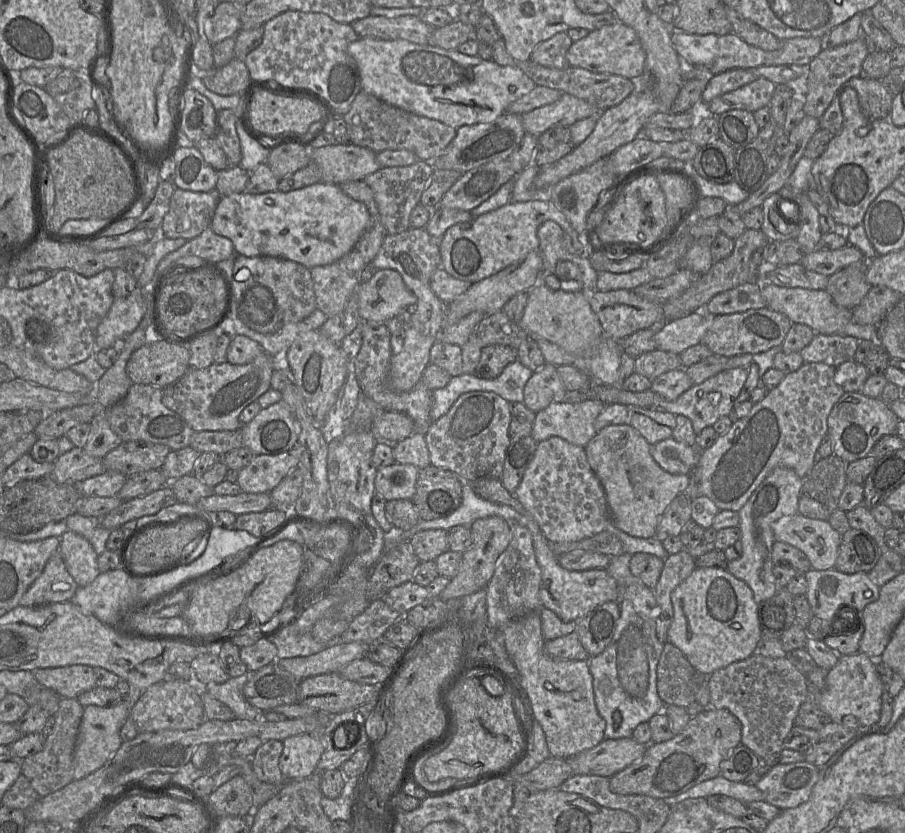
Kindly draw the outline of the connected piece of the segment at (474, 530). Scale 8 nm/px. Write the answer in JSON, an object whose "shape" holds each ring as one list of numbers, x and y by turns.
{"shape":[[491,516,477,519,470,527,471,544,462,553,462,558,457,574,449,579,446,588,438,596,443,601,461,599,481,589,486,588,496,566,511,541,511,529,508,522,501,517]]}

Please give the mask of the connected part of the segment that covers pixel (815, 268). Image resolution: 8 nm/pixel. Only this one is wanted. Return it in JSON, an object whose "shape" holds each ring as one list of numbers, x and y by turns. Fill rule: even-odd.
{"shape":[[847,244,836,250,816,250,805,253,800,263,807,269,827,277,856,263,862,263,863,253,855,246]]}

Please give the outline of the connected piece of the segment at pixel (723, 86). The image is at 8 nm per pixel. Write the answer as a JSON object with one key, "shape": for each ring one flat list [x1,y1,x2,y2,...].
{"shape":[[733,68,716,74,707,82,701,96,701,104,708,105,714,98,736,90,755,79,756,75,745,68]]}

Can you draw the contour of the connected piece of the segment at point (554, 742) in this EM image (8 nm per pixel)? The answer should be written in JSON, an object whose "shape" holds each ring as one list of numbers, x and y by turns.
{"shape":[[530,613,498,630,502,631,507,653,520,673,531,713,544,731,550,757,571,758,605,739,606,722,596,708,588,661,558,660,547,655,540,613]]}

